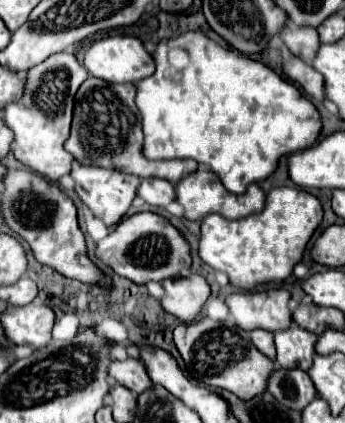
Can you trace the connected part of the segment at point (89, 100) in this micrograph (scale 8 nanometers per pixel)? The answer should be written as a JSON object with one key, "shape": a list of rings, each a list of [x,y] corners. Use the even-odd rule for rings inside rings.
{"shape":[[[89,77],[75,95],[73,109],[73,125],[71,137],[65,143],[65,149],[83,165],[99,165],[107,169],[119,169],[123,173],[131,173],[137,177],[161,177],[171,183],[185,177],[193,169],[197,169],[197,161],[193,159],[159,159],[149,161],[141,155],[141,121],[135,105],[135,85],[121,83],[113,85],[101,81],[97,77]]]}

